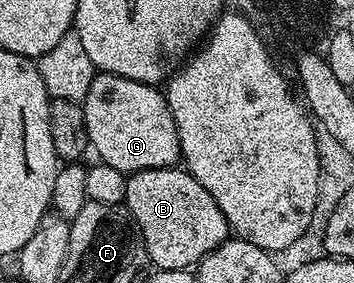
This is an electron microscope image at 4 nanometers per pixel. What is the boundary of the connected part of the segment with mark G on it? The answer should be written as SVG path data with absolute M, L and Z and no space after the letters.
M95 74L92 85L88 89L88 97L81 102L86 132L90 138L92 151L98 154L101 162L112 165L112 169L120 169L124 173L143 171L144 169L160 169L173 167L182 158L180 137L176 133L176 121L168 109L165 94L153 83L132 81L119 75Z

